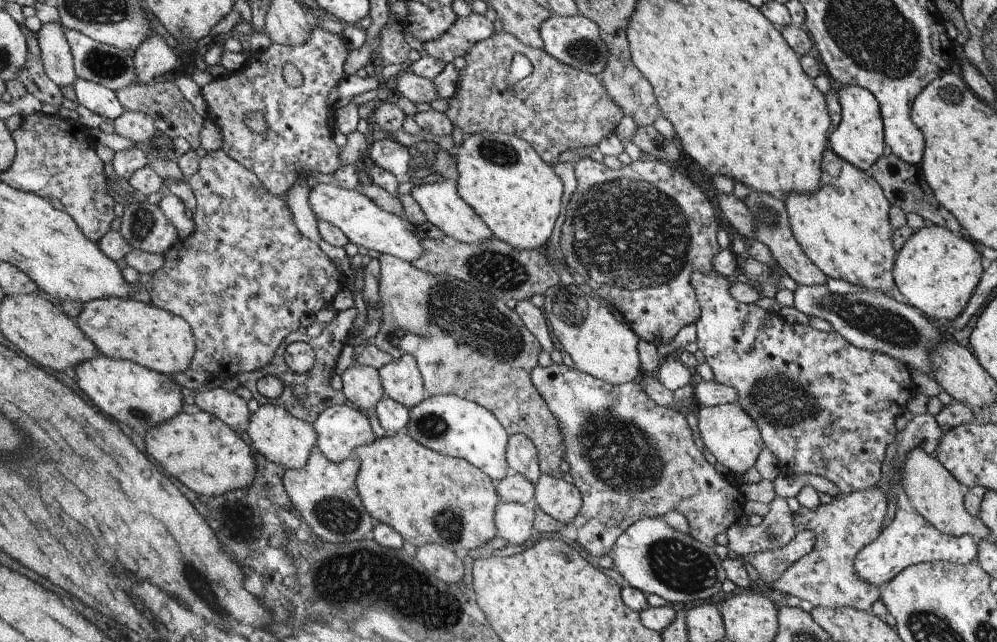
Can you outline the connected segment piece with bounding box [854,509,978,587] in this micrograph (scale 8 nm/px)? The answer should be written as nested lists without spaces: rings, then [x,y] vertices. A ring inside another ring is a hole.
[[[898,509],[892,522],[881,530],[878,538],[856,554],[854,572],[868,584],[880,587],[885,582],[888,583],[896,578],[908,566],[934,561],[964,565],[977,559],[977,555],[978,548],[974,544],[972,536],[964,535],[956,538],[956,536],[942,534],[932,524],[926,522],[918,512],[906,512],[906,510]]]

